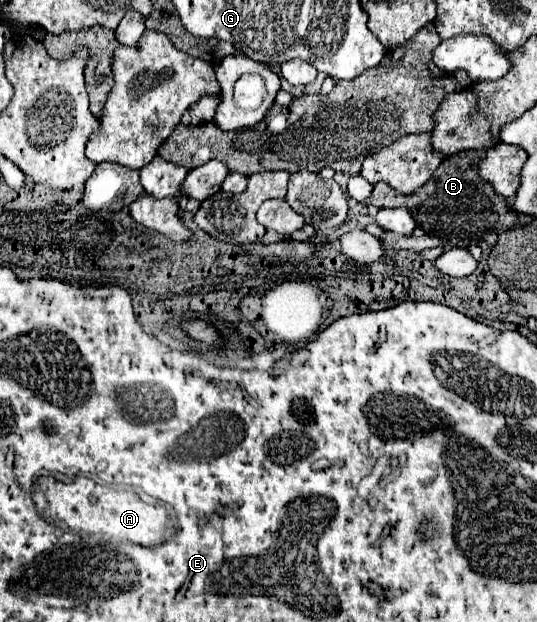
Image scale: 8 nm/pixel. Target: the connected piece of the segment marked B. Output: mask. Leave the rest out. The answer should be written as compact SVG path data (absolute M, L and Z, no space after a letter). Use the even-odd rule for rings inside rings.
M470 150L460 152L454 156L448 156L442 160L438 170L432 174L432 178L420 186L414 194L400 194L394 192L390 186L378 182L374 184L374 190L364 206L374 208L408 208L412 212L412 218L416 220L418 228L422 228L430 236L440 236L446 240L480 240L486 232L502 232L506 228L512 228L518 222L518 216L510 212L510 206L506 198L498 196L490 184L482 182L478 176L478 162L484 158L484 150Z

